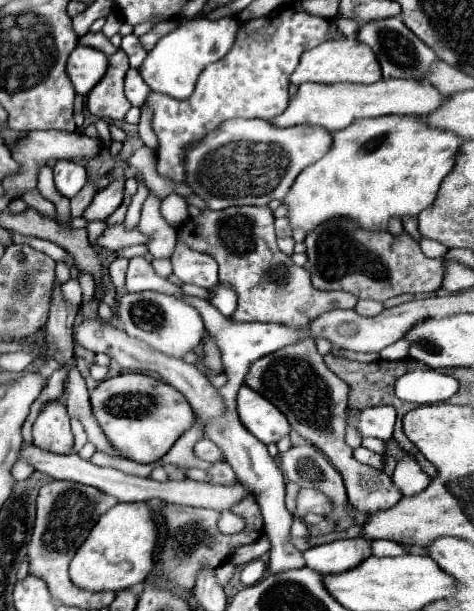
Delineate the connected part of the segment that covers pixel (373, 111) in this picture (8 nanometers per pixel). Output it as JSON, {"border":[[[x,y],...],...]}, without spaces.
{"border":[[[381,79],[373,85],[357,85],[357,83],[335,83],[335,85],[321,85],[321,83],[303,83],[299,85],[295,97],[289,101],[289,107],[279,115],[273,117],[269,123],[273,127],[285,129],[285,127],[295,127],[295,125],[319,125],[327,131],[339,131],[351,125],[357,119],[371,119],[371,117],[383,117],[383,115],[427,115],[435,111],[445,95],[441,95],[431,83],[427,85],[415,85],[415,81],[399,81],[399,79]]]}

